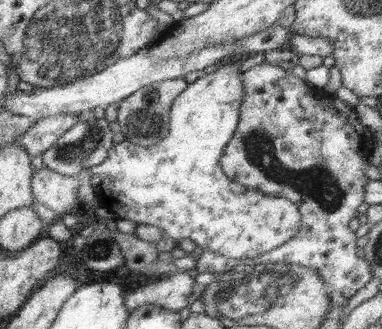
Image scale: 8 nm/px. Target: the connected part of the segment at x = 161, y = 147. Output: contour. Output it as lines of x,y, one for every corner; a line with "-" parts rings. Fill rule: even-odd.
237,54
233,58
227,58
223,61
223,64
219,70
211,72
211,74
205,74
202,78
199,78
193,84
188,84
185,91
175,99
169,111
169,135
163,138
161,143
149,147
141,147
128,142
126,139
119,144
113,144
113,147
107,154
107,159
101,162
101,165
91,167
91,186
94,189
96,198
101,206
105,206
111,214
117,216
117,220
131,220
138,225
152,225
160,228
163,231
163,238
174,238
177,240
191,240
195,246
200,246
204,250
216,252
222,254
227,258
235,258
237,261
241,261
245,258
255,258
263,253
267,253
274,248
279,248
285,243
288,243
301,228
301,214
297,210
297,206
294,202
291,202
288,198
273,196
265,194
264,192
250,189
243,186
241,183
231,180
219,165
219,160
223,156
223,152
227,147
227,144
233,139
235,130
239,123
239,107
243,103
243,84
241,84
241,62
245,56
243,54

